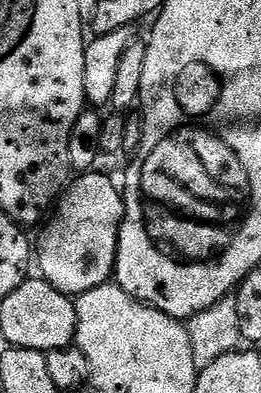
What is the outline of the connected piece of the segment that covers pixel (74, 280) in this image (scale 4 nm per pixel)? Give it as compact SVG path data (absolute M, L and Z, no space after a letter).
M96 172L81 173L71 181L57 203L55 212L47 221L47 228L36 246L36 262L40 264L41 277L60 293L77 297L86 290L96 289L107 283L115 273L117 242L120 237L120 223L124 220L125 197L122 198L115 179Z

